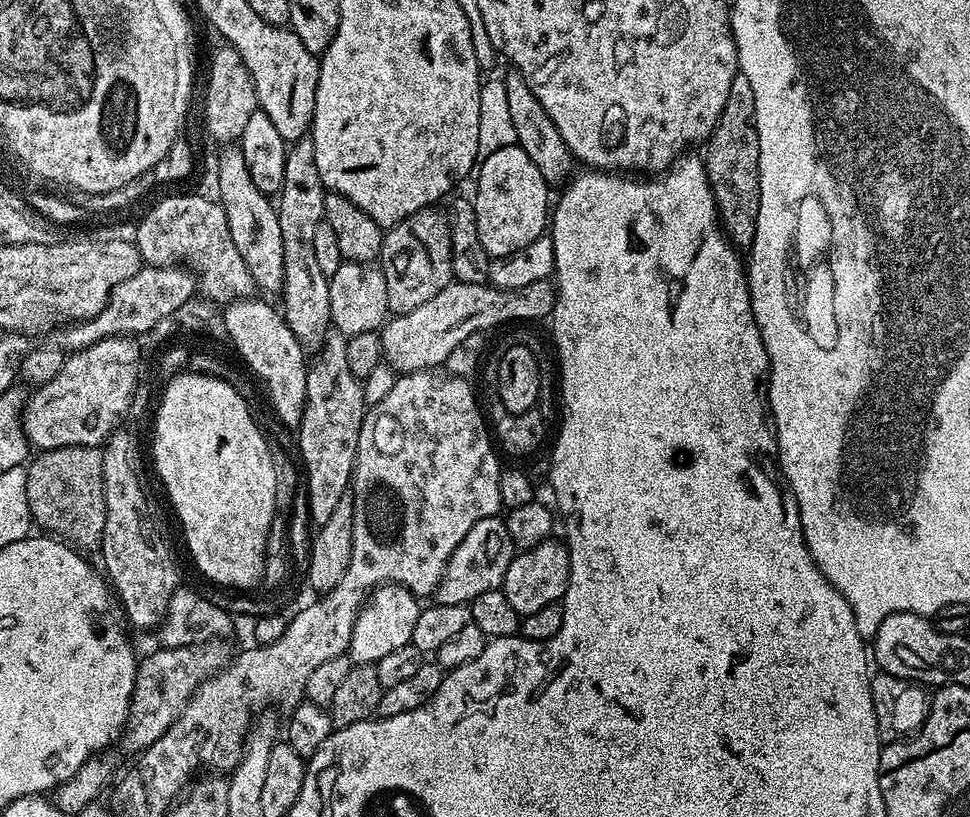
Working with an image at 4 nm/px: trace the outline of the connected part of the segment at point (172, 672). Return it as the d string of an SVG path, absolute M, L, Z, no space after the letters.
M224 642L192 644L189 648L157 647L136 666L136 681L132 691L132 701L128 707L128 723L122 733L122 740L128 743L132 754L139 754L170 730L170 726L180 717L186 702L196 692L203 680L210 679L229 663L229 645Z

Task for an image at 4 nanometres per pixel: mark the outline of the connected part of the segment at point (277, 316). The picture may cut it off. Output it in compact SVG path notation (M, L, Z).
M245 298L233 300L222 312L222 323L236 347L236 352L248 363L248 368L264 383L268 400L276 416L292 430L299 429L306 398L306 353L294 338L290 326L279 311L264 300Z

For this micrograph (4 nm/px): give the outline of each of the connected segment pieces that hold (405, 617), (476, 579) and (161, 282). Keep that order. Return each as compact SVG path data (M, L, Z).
M385 582L379 588L372 589L364 601L364 607L356 616L354 628L350 634L347 655L353 665L375 665L378 658L398 650L398 646L406 646L412 642L414 622L418 622L422 604L412 595L409 588L403 588L399 582Z
M499 515L474 522L470 534L466 534L466 538L458 542L454 554L448 559L440 585L434 593L435 603L471 605L472 600L478 598L478 594L486 594L486 590L500 588L513 555L512 539Z
M143 266L132 278L114 286L106 306L98 315L89 320L69 323L65 327L68 329L64 332L65 345L63 344L63 347L68 350L89 348L91 344L97 344L100 340L109 339L112 336L131 337L133 334L149 331L162 318L174 314L183 303L193 299L197 292L197 277L187 267L153 268Z

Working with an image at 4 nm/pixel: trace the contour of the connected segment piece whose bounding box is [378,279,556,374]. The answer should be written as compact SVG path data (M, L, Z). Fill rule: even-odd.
M551 279L542 282L532 282L530 286L522 286L513 292L503 292L485 282L482 284L461 284L453 282L446 285L439 294L434 294L430 302L418 306L418 310L410 310L393 315L380 329L378 335L384 351L383 363L392 368L396 374L405 372L426 372L439 369L452 356L452 351L459 349L461 344L475 331L487 333L490 328L499 324L508 324L511 320L540 320L551 317L552 308L556 305L556 288Z

